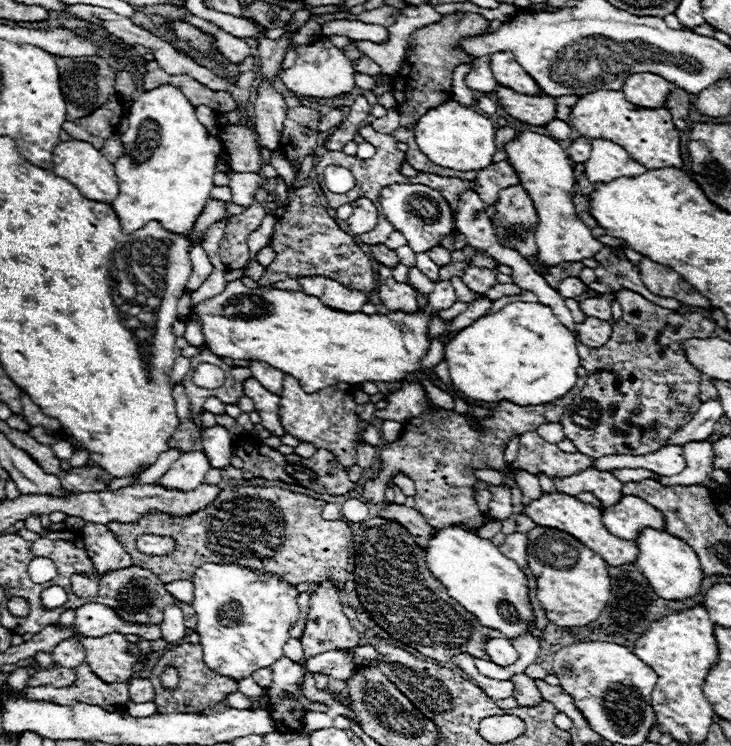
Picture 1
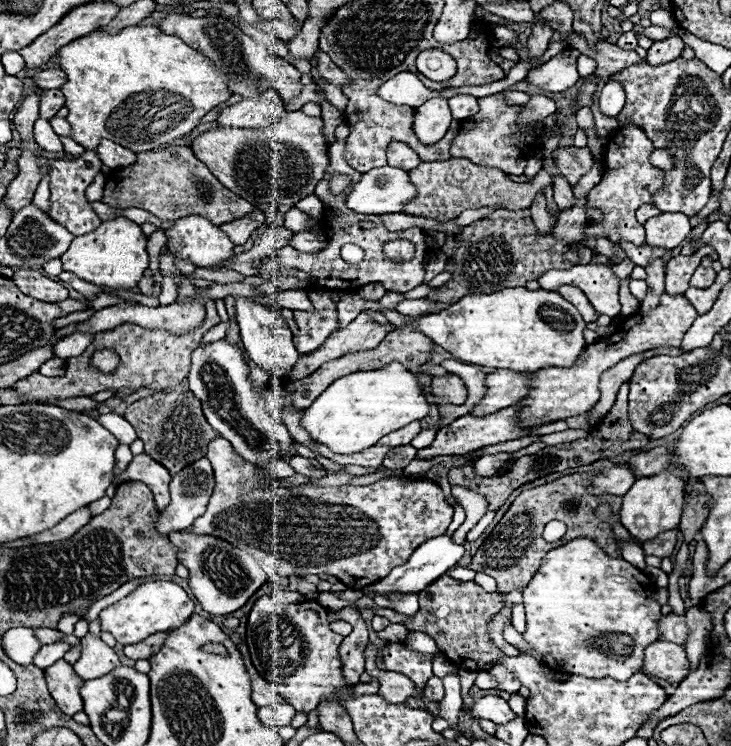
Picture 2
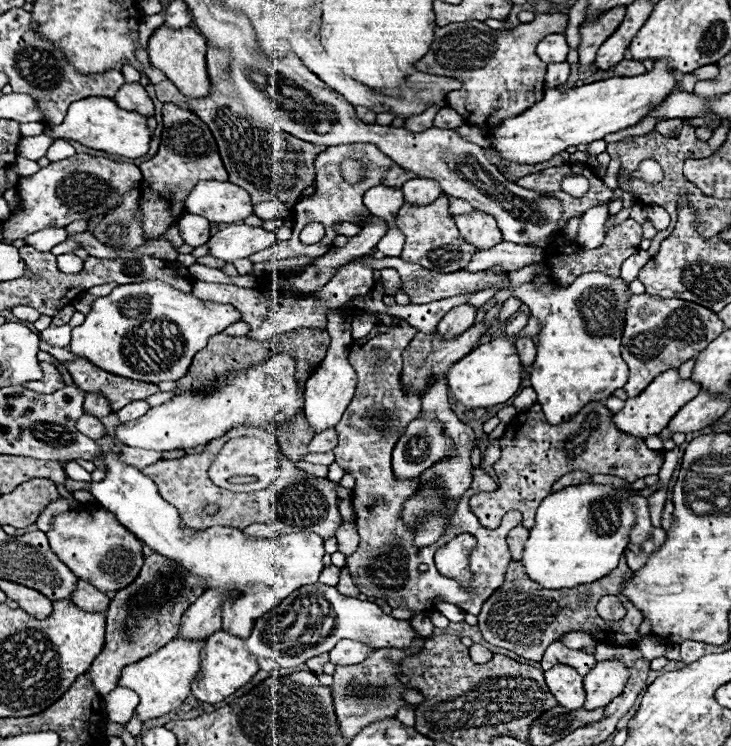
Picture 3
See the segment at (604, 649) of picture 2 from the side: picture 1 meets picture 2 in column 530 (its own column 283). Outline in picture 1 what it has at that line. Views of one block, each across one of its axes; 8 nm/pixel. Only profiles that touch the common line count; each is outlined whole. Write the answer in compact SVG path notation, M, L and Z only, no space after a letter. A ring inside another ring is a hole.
M202 564L194 578L194 602L196 610L196 634L200 636L200 646L204 650L204 664L216 674L224 674L228 678L242 680L252 676L252 672L260 668L270 668L278 658L284 656L284 644L292 638L290 628L298 620L300 608L296 604L298 592L296 586L284 584L280 576L260 574L250 568L242 568L238 564Z

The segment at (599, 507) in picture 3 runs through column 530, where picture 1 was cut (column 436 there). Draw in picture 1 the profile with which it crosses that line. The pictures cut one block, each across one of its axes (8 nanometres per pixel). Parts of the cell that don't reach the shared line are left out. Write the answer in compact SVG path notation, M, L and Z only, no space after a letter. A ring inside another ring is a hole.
M460 526L436 528L434 536L428 540L428 548L424 548L424 556L432 576L438 578L444 588L448 588L448 594L458 600L468 612L472 612L484 626L500 630L508 638L518 636L526 630L526 624L532 616L526 574L490 540L480 538L478 534L472 534ZM500 602L512 604L512 620L506 620L500 614Z

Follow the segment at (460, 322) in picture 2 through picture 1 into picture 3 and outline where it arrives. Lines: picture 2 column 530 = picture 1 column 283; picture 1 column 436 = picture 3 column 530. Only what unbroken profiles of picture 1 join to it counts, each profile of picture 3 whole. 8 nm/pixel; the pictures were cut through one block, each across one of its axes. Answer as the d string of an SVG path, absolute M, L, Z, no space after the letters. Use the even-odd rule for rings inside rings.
M592 272L576 278L576 282L568 288L558 288L548 284L534 286L532 282L520 284L512 290L512 296L522 300L530 308L531 316L536 316L542 322L542 332L538 334L540 346L538 346L534 372L530 380L532 380L532 388L538 394L538 402L546 414L546 420L550 424L568 422L588 402L606 400L616 390L624 388L624 384L628 382L628 366L620 356L620 338L624 328L626 302L632 296L628 284L624 284L620 278Z

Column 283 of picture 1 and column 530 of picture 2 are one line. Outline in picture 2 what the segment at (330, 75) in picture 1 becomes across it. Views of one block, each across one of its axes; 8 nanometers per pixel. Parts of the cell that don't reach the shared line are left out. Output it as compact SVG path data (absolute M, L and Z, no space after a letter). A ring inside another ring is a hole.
M566 48L560 54L556 54L554 58L550 58L542 68L530 70L526 76L526 82L538 86L540 90L564 92L580 80L580 74L576 70L578 56L580 56L578 50Z

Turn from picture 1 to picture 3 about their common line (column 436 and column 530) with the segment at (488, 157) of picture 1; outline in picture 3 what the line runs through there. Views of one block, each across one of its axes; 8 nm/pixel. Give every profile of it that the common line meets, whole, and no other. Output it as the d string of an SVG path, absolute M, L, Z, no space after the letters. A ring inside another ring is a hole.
M666 62L654 64L652 72L632 78L608 78L580 88L552 88L544 92L544 98L532 104L528 110L514 118L506 118L490 132L490 146L508 162L540 164L552 160L556 154L570 146L590 144L602 140L606 134L624 130L638 124L652 106L660 104L672 90L676 90L674 72Z

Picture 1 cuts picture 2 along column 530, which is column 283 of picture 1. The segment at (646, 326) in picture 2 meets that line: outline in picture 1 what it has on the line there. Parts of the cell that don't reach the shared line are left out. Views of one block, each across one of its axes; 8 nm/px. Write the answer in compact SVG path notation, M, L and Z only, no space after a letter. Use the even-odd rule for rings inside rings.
M284 376L284 388L280 394L280 422L286 434L296 436L302 442L310 442L316 448L330 450L338 462L346 468L356 464L354 438L360 434L358 418L356 418L356 402L352 394L342 392L338 388L324 388L318 392L304 392L294 376Z

